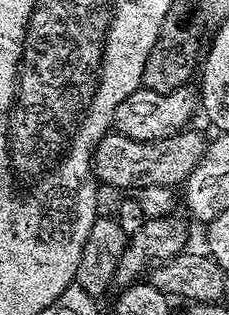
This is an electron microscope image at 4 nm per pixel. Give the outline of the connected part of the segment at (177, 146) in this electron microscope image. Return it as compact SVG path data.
M183 129L176 135L169 135L156 141L132 141L132 137L124 137L117 133L107 133L99 141L98 149L94 152L94 178L99 183L116 185L123 193L134 193L139 188L146 186L177 188L179 185L185 184L186 178L194 172L196 165L200 165L200 161L206 152L207 136L204 137L200 132L190 130Z

